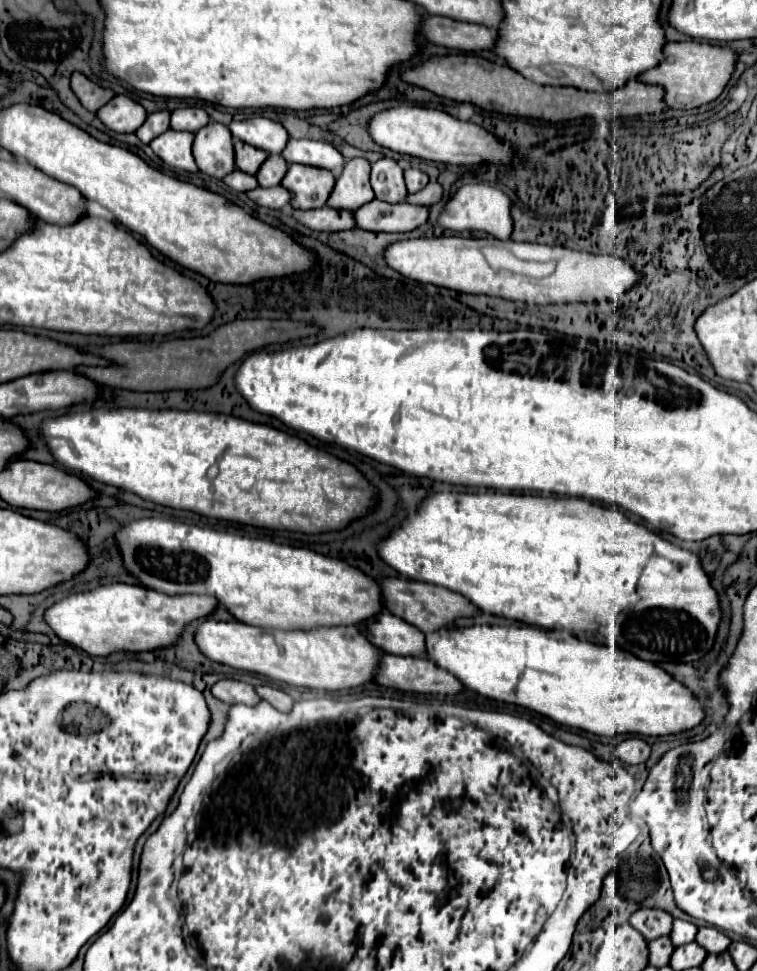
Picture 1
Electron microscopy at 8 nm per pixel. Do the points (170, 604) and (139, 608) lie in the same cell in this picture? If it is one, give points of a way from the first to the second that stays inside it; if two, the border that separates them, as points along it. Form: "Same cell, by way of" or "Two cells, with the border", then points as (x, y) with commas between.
Same cell, by way of (160, 613)

